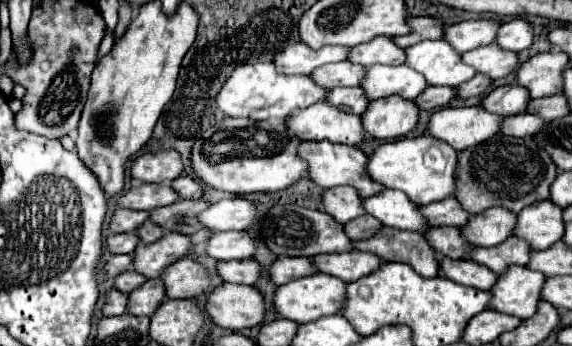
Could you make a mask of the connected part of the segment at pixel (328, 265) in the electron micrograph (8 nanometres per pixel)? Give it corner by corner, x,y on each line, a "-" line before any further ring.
357,249
349,251
349,253
315,255
313,259
315,259
315,265
317,265
319,273
341,277
347,283
371,275
373,271
377,271
385,263
379,255
357,251

